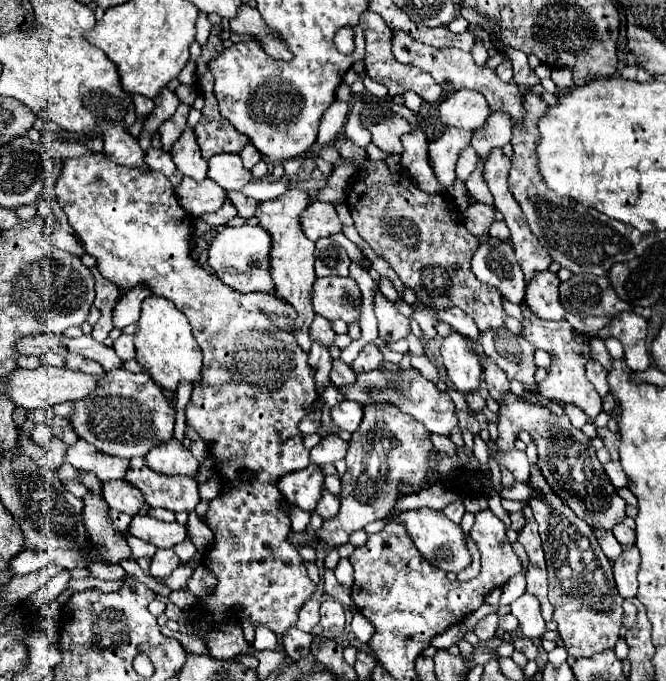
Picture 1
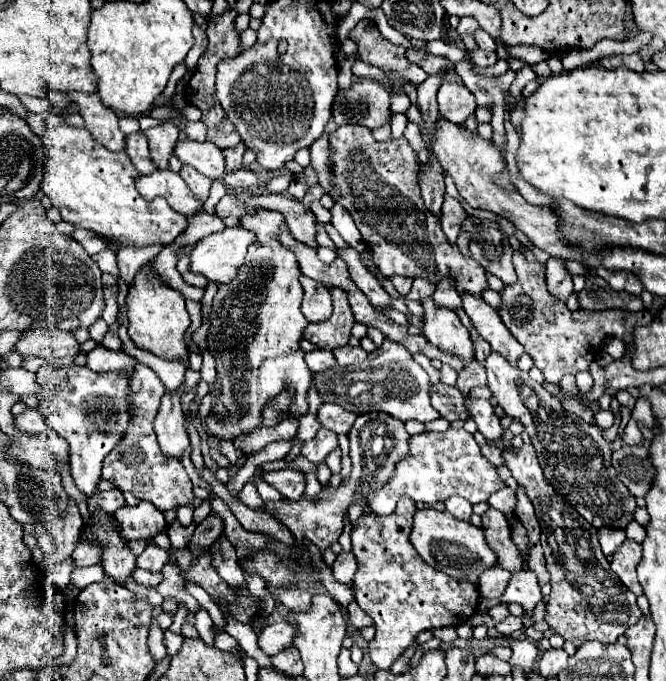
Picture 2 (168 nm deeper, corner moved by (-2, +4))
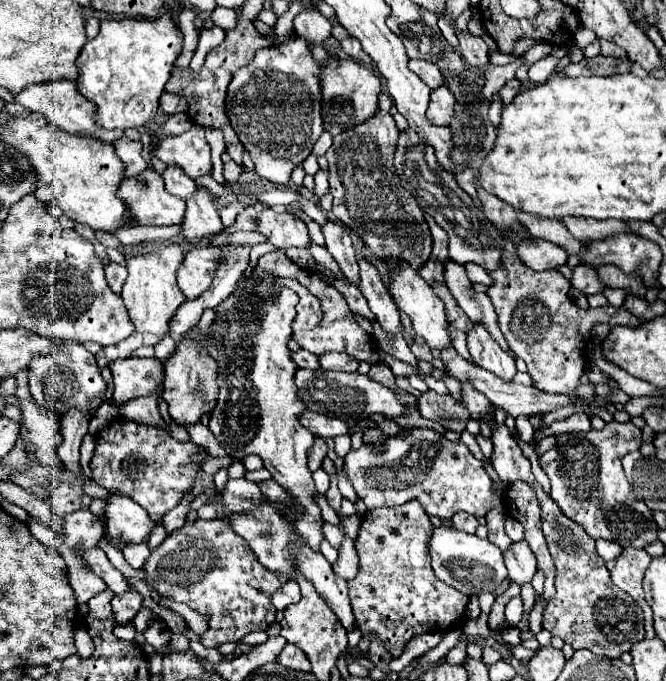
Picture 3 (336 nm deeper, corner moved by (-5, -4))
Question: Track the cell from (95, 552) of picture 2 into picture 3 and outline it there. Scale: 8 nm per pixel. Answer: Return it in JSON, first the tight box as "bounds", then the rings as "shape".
{"bounds":[104,492,156,544],"shape":[[[118,492],[112,494],[110,502],[104,506],[106,512],[106,536],[110,540],[126,542],[126,544],[140,544],[146,542],[152,530],[156,528],[156,522],[148,518],[148,512],[132,502],[128,496],[122,496]]]}

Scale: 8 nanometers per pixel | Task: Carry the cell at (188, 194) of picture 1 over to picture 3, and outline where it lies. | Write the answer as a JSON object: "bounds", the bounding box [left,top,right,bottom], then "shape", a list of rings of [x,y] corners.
{"bounds":[118,168,186,226],"shape":[[[152,168],[140,172],[136,178],[124,178],[118,196],[126,202],[138,224],[172,226],[180,224],[184,218],[186,202],[168,194],[162,176]]]}

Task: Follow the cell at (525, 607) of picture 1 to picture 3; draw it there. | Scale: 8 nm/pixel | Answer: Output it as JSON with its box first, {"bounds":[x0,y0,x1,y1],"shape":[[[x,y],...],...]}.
{"bounds":[504,542,536,586],"shape":[[[514,542],[514,546],[504,552],[508,578],[520,586],[530,584],[532,576],[536,572],[536,556],[532,554],[528,542]]]}

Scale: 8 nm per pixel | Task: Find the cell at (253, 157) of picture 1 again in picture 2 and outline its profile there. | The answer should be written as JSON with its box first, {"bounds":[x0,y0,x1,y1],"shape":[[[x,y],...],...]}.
{"bounds":[223,144,245,170],"shape":[[[239,144],[239,146],[235,146],[235,148],[223,150],[225,168],[227,168],[227,170],[239,170],[239,168],[243,168],[243,164],[241,164],[243,152],[245,152],[245,146],[243,146],[243,144]]]}

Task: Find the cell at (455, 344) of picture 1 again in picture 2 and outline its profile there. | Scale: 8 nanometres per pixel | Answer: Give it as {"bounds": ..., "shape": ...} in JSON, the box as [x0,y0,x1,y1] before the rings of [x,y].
{"bounds":[419,298,473,364],"shape":[[[421,298],[419,304],[425,312],[421,320],[425,338],[433,346],[461,356],[465,364],[469,364],[473,358],[473,344],[469,338],[469,330],[461,324],[459,316],[445,306],[437,306],[433,298]]]}

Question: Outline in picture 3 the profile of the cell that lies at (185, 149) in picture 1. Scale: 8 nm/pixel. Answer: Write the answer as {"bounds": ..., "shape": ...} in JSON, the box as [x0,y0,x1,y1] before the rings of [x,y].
{"bounds":[182,188,222,246],"shape":[[[198,188],[196,194],[186,202],[186,216],[182,226],[184,238],[194,246],[208,246],[206,236],[222,230],[218,208],[208,188]]]}

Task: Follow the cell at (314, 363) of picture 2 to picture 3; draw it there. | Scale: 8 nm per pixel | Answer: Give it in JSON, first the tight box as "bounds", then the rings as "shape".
{"bounds":[292,350,320,370],"shape":[[[298,350],[298,352],[292,354],[292,358],[294,358],[294,362],[296,362],[300,368],[308,368],[308,370],[316,370],[316,368],[320,368],[320,360],[318,360],[318,356],[312,354],[312,352]]]}

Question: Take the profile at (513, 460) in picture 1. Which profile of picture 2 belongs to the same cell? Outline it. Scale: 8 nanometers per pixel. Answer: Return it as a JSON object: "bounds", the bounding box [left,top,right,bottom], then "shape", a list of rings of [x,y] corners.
{"bounds":[465,396,507,450],"shape":[[[465,396],[465,408],[467,408],[471,420],[475,420],[477,430],[479,430],[487,440],[493,440],[497,448],[503,450],[507,444],[501,442],[503,428],[501,428],[499,418],[495,416],[495,410],[493,410],[491,402],[489,402],[489,400],[483,400],[483,398],[475,398],[475,396]]]}

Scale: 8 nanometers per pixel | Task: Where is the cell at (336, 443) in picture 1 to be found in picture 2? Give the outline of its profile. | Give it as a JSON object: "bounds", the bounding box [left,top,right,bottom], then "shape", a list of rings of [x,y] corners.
{"bounds":[301,428,339,464],"shape":[[[321,428],[313,440],[309,440],[309,442],[303,444],[301,454],[303,454],[311,464],[317,464],[317,462],[323,462],[323,460],[327,458],[327,454],[333,452],[337,446],[339,446],[337,434],[333,434],[331,430]]]}

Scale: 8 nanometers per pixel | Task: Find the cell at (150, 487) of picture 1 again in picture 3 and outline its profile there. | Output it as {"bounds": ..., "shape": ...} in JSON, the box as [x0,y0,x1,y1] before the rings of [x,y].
{"bounds":[90,418,210,522],"shape":[[[118,418],[96,434],[96,448],[90,462],[92,478],[106,490],[120,490],[148,510],[154,522],[180,504],[192,492],[202,462],[210,458],[204,448],[194,442],[178,442],[164,428]]]}

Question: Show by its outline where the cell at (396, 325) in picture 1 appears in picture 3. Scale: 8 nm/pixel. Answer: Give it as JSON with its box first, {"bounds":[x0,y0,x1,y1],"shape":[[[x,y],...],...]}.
{"bounds":[322,220,360,284],"shape":[[[330,220],[326,226],[322,226],[322,234],[326,238],[328,252],[338,262],[338,266],[344,272],[344,276],[352,284],[360,282],[360,278],[358,278],[360,276],[360,268],[358,268],[358,262],[356,262],[356,252],[354,252],[354,244],[352,244],[348,228]]]}

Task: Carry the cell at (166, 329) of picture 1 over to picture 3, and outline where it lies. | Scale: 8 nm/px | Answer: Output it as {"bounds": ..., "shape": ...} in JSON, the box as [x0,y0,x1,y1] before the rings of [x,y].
{"bounds":[122,244,186,336],"shape":[[[136,244],[136,248],[130,248],[136,254],[126,254],[128,260],[128,278],[122,286],[122,300],[130,314],[130,320],[136,328],[136,332],[150,332],[156,336],[166,336],[170,330],[170,322],[178,310],[178,306],[186,300],[184,294],[180,294],[178,282],[176,282],[176,270],[180,268],[180,262],[184,260],[184,250],[180,246],[164,246],[160,250],[142,254],[142,244]]]}

